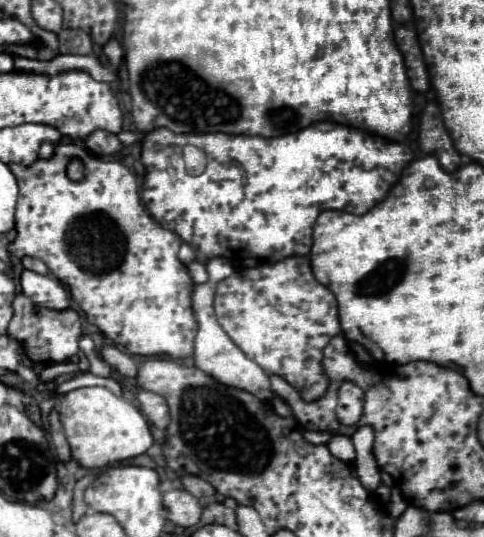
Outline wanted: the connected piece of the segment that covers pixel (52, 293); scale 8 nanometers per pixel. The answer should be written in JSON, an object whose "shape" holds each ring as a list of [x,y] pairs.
{"shape":[[[22,270],[20,286],[22,286],[22,294],[36,304],[56,310],[62,310],[70,304],[66,290],[54,276],[42,276],[32,270]]]}

